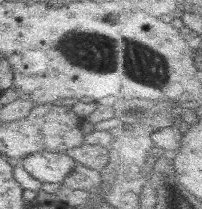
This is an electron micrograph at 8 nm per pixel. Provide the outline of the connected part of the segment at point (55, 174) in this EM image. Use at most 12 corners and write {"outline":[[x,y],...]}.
{"outline":[[47,150],[23,157],[25,171],[42,183],[62,183],[75,160]]}

